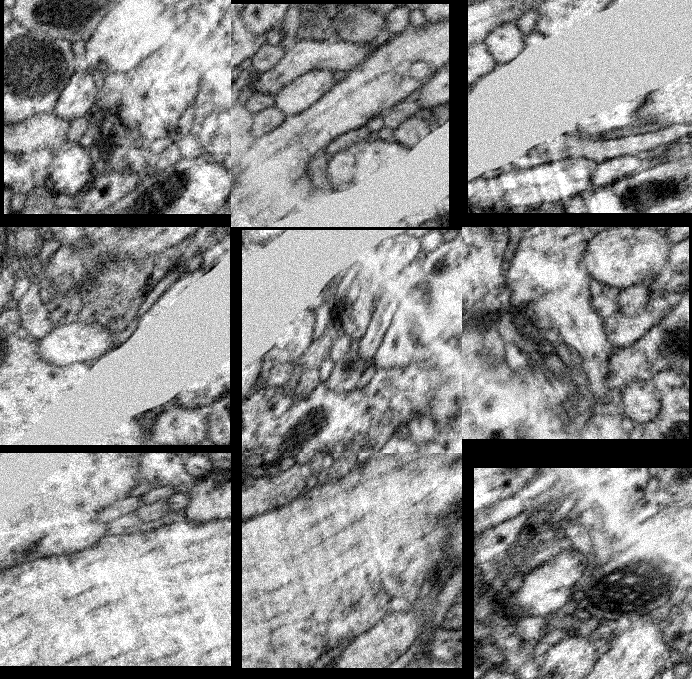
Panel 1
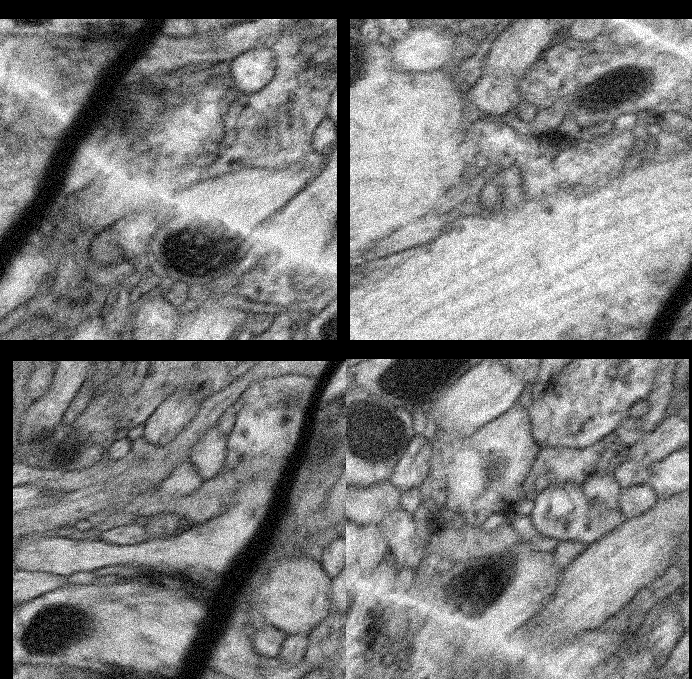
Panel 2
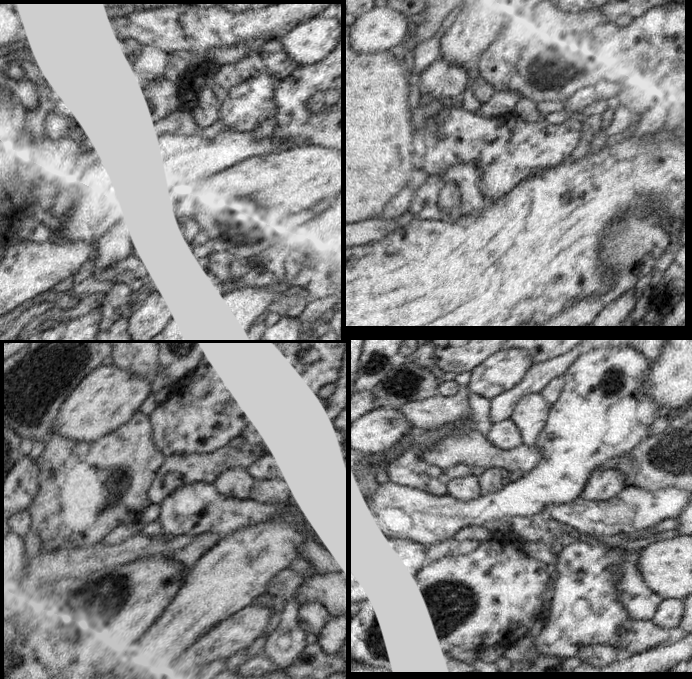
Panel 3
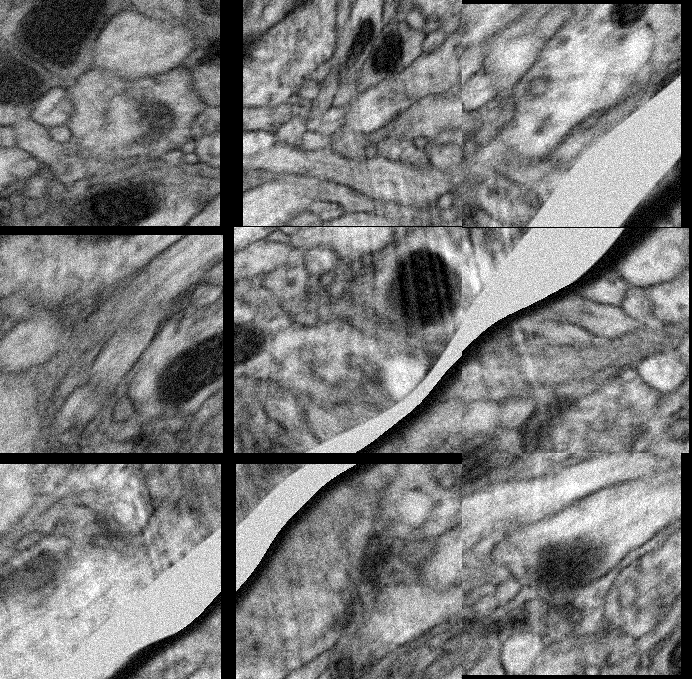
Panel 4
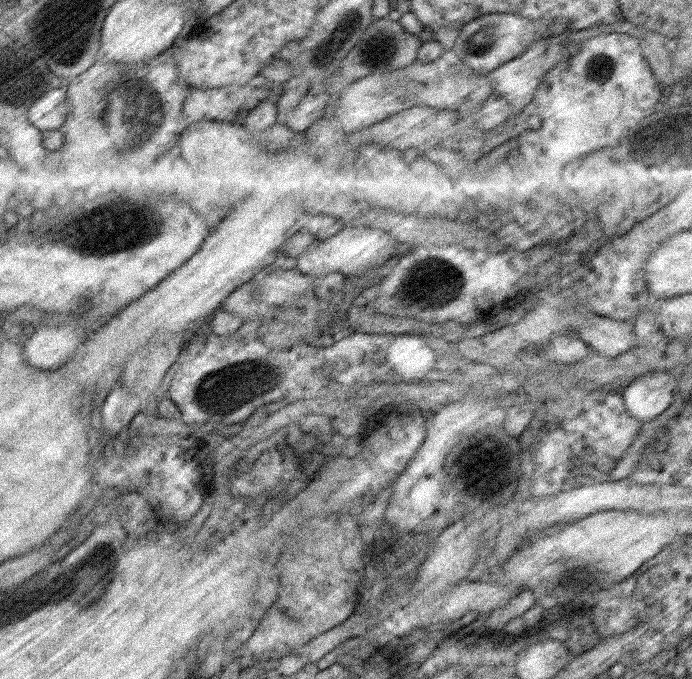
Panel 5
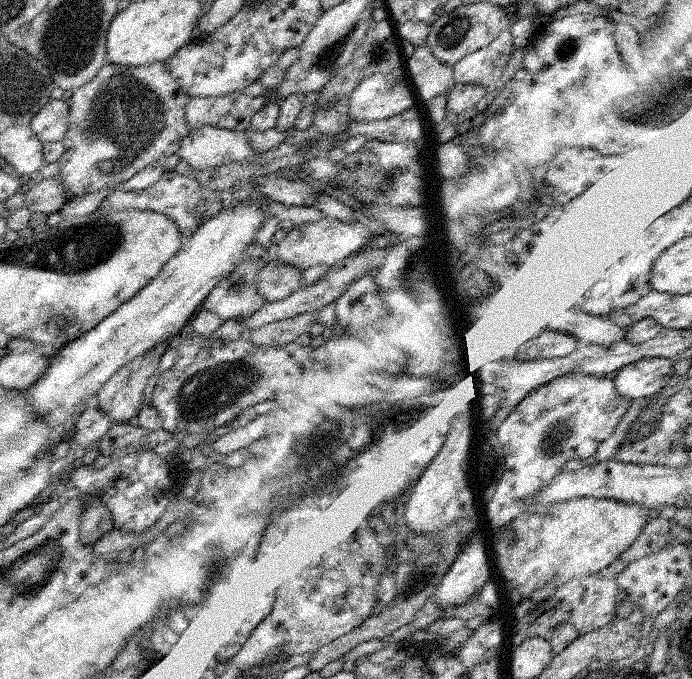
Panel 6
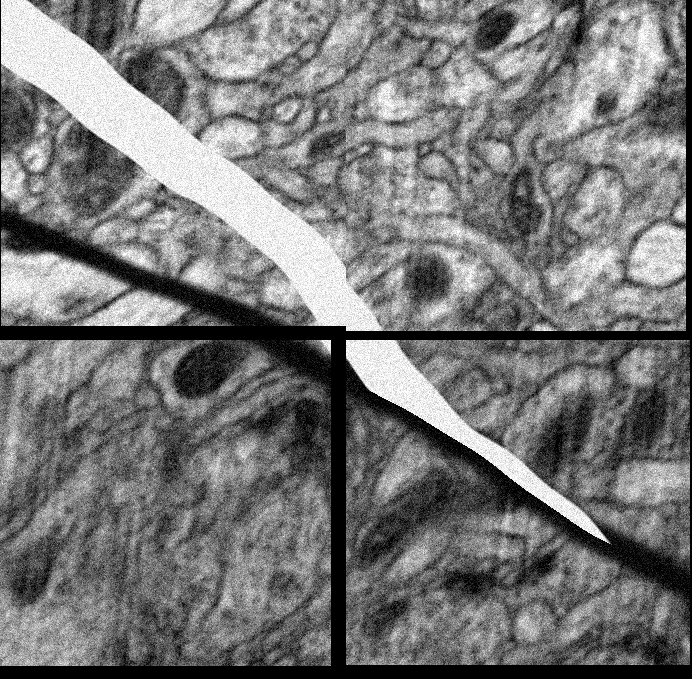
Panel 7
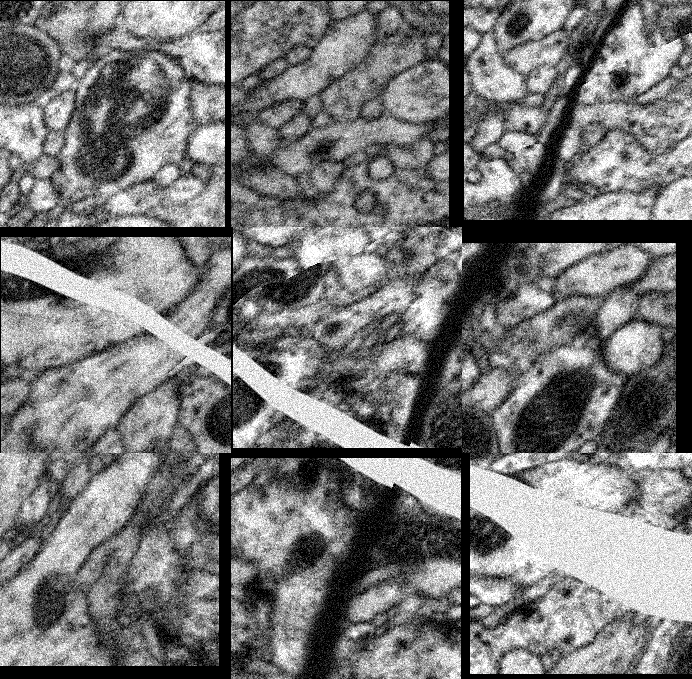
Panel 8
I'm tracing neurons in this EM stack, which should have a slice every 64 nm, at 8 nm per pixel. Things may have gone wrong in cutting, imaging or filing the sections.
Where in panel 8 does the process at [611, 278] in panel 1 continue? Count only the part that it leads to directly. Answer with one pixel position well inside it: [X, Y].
[689, 203]

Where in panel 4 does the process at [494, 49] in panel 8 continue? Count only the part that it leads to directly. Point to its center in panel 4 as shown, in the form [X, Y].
[434, 73]

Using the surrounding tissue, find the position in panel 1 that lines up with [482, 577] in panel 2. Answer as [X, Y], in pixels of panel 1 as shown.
[152, 193]

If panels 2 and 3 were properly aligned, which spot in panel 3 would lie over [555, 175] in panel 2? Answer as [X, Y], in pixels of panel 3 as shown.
[511, 160]

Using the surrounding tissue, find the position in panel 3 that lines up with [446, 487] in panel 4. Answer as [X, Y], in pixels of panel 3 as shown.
[53, 138]

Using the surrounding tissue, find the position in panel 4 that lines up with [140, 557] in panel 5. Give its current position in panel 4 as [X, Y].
[87, 570]

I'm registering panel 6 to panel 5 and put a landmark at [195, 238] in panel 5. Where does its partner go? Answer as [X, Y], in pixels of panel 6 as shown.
[172, 241]

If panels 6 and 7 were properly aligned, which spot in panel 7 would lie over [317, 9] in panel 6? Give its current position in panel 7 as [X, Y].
[337, 1]

